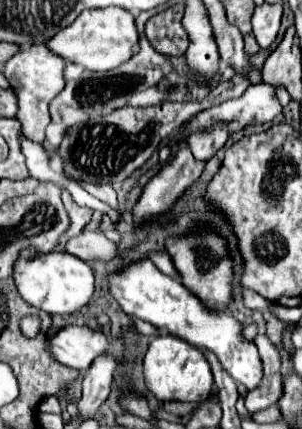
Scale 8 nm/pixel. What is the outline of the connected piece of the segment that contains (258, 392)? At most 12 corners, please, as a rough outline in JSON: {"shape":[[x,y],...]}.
{"shape":[[266,335],[254,339],[264,379],[248,391],[250,413],[278,403],[282,395],[280,353]]}

